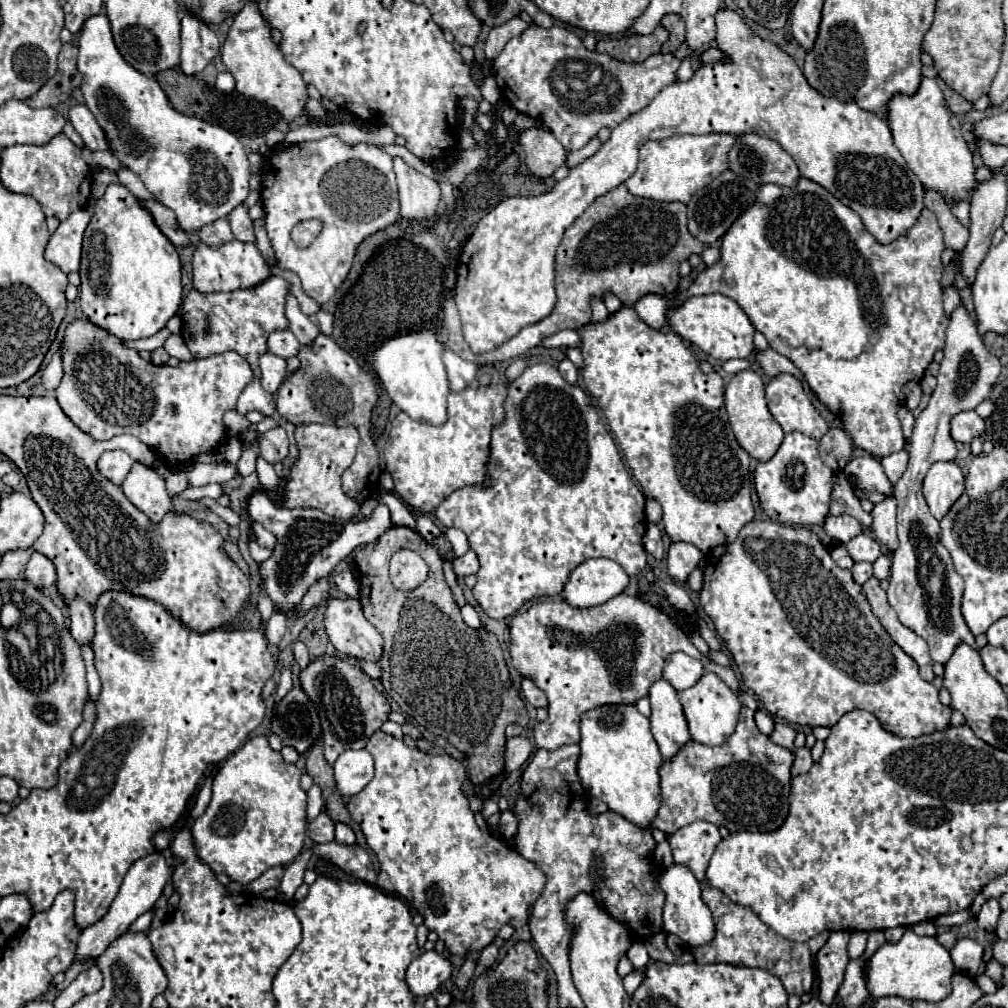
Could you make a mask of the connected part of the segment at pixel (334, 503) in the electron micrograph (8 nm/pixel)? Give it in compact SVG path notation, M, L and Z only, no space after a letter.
M302 425L296 427L296 443L298 443L298 457L292 469L288 483L282 489L284 499L280 501L282 507L316 507L328 515L340 517L350 521L358 515L360 505L354 499L346 497L340 487L342 473L350 467L356 455L356 447L360 443L358 431L354 427L328 427L328 425Z

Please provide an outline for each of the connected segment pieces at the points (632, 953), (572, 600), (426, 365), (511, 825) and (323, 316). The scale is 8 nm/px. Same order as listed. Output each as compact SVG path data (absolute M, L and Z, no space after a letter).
M634 943L628 949L628 959L632 961L632 965L636 969L644 969L650 963L650 955L648 955L648 951L646 951L646 947L642 943Z
M588 559L578 565L562 597L572 607L594 607L620 595L630 583L630 577L612 559Z
M424 327L420 331L402 333L384 341L366 357L366 363L378 375L390 399L404 413L430 425L442 425L446 421L446 397L450 393L442 353L444 345L438 339L438 331L432 327Z
M504 811L504 813L500 813L498 829L500 829L500 833L502 833L506 839L514 837L516 831L518 831L518 817L516 817L512 811Z
M318 311L316 313L316 317L318 317L318 323L320 323L320 331L324 333L324 335L330 335L332 333L332 321L334 321L334 317L332 317L332 313L326 313L326 311Z

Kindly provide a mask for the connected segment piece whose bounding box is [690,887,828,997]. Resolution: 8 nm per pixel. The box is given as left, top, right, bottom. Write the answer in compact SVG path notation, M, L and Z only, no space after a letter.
M714 887L702 889L702 901L708 905L712 913L716 933L710 943L700 947L690 947L690 953L694 955L696 963L730 963L730 965L766 969L782 981L788 995L800 997L812 989L814 963L810 963L810 959L814 959L818 949L826 943L828 939L826 931L812 937L806 943L796 943L788 941L786 937L766 927L748 907L738 907L736 903L730 903L730 899L726 899L726 895Z

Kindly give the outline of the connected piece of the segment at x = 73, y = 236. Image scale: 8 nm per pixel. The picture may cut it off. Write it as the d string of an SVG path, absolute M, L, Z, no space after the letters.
M80 209L70 213L68 219L62 221L60 227L50 237L44 253L46 261L60 267L64 273L78 271L82 257L82 239L88 223L90 223L88 211Z

